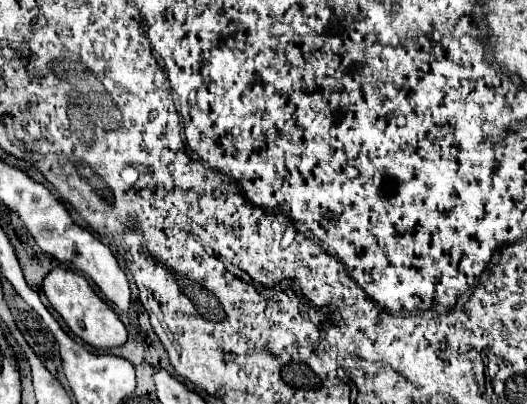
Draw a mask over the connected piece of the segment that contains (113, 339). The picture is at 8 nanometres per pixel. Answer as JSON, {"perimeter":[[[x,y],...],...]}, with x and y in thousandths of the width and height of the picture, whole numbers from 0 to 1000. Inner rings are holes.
{"perimeter":[[[99,663],[91,673],[91,683],[80,698],[83,728],[91,738],[91,748],[99,752],[99,762],[121,787],[121,797],[129,802],[129,812],[152,832],[159,847],[167,847],[178,861],[216,861],[216,856],[231,856],[239,847],[239,807],[231,802],[231,792],[224,787],[224,777],[175,718],[175,708],[167,703],[167,693],[137,668],[125,663]]]}

